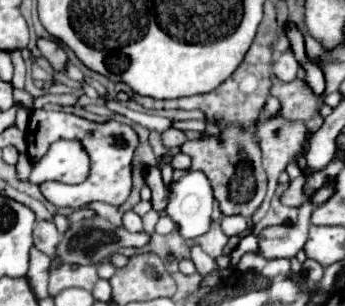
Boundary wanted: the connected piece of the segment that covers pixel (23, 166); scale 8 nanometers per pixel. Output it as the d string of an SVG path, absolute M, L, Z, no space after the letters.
M20 154L20 160L18 160L16 168L18 168L18 176L20 176L22 180L28 180L30 170L32 170L32 160L30 160L30 156L28 156L28 154Z

